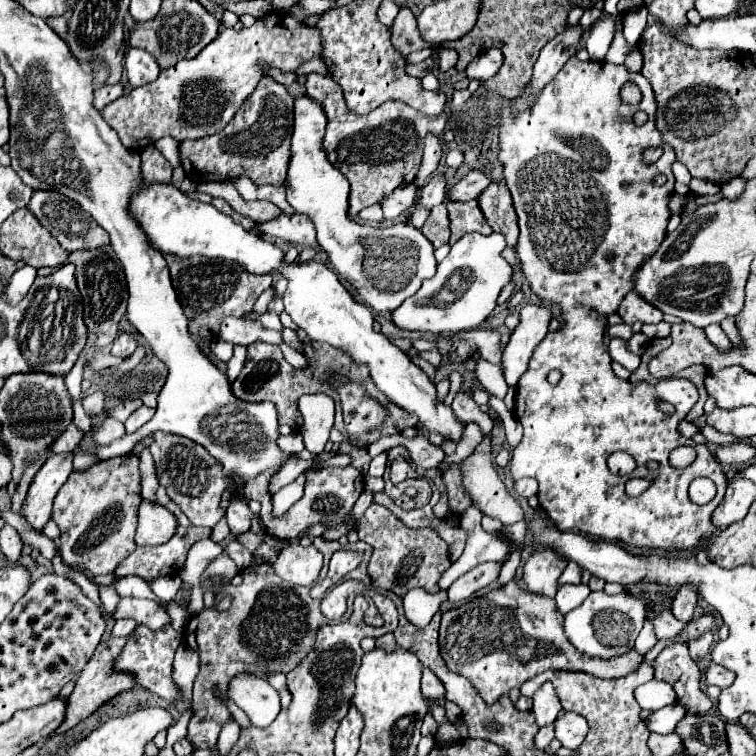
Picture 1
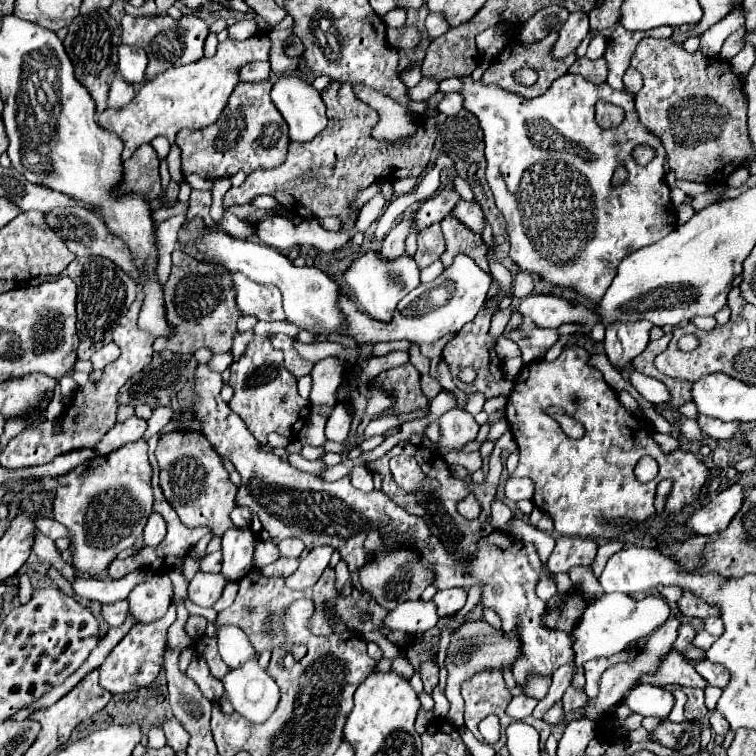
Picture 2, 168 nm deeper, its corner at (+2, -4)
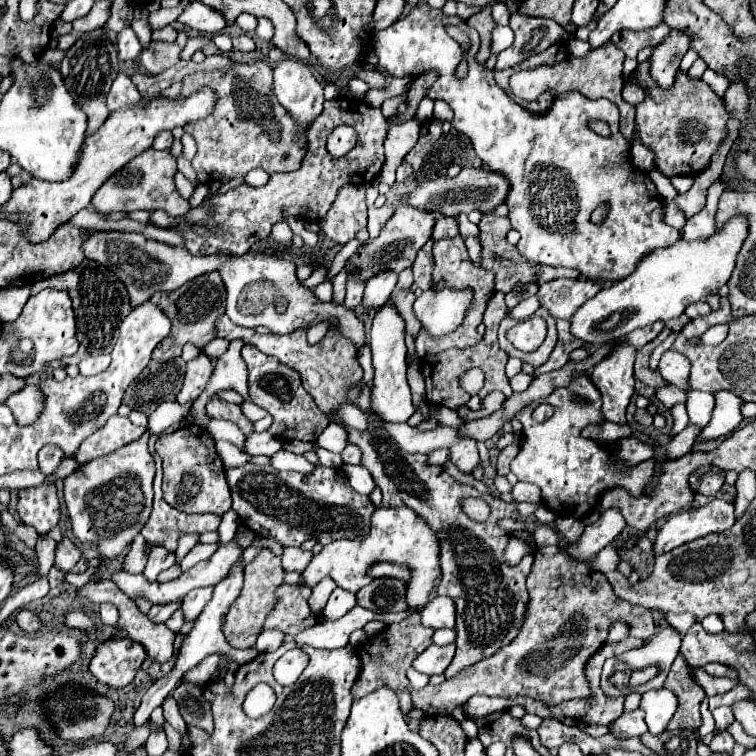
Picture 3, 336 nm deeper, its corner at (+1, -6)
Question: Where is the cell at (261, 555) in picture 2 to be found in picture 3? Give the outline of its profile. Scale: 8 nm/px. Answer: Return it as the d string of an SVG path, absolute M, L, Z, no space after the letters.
M286 547L282 555L282 567L284 571L302 573L304 567L308 567L308 563L312 561L312 557L314 557L312 551L304 551L300 547Z

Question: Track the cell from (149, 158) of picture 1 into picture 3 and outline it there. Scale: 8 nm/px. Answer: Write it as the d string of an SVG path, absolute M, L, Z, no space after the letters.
M150 147L144 153L140 153L138 157L134 157L130 163L126 163L120 171L116 171L116 175L112 175L96 191L96 195L92 197L90 203L100 215L108 215L112 211L134 211L134 209L144 209L144 211L162 209L172 217L184 215L186 211L190 211L190 205L186 199L180 197L180 193L176 189L176 183L174 183L176 171L178 171L176 159L170 155L168 149L156 151Z

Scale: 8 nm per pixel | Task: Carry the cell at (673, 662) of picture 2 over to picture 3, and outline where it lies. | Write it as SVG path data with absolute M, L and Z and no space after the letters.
M692 669L694 681L706 691L706 695L720 695L736 687L740 681L738 679L726 679L726 677L712 677L704 669Z

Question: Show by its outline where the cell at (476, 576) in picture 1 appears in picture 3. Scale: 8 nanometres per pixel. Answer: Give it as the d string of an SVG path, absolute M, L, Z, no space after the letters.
M434 597L420 611L422 625L430 629L450 629L456 621L456 607L450 597Z

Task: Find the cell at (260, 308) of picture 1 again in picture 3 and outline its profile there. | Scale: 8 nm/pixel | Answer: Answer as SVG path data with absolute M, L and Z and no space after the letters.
M216 337L216 339L212 339L212 343L206 343L204 347L200 347L200 351L208 357L220 357L228 349L228 345L230 345L230 341Z

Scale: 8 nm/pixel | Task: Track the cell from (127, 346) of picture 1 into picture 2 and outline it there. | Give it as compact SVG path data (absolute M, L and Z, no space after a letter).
M109 343L109 345L97 349L97 351L91 355L91 363L93 363L95 369L101 369L101 367L105 367L107 363L115 361L115 357L119 357L119 347L117 347L115 343Z

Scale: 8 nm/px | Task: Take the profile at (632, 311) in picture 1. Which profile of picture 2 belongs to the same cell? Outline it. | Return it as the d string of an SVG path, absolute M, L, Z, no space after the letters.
M631 321L627 325L609 325L605 335L605 353L615 367L625 367L649 343L649 321Z

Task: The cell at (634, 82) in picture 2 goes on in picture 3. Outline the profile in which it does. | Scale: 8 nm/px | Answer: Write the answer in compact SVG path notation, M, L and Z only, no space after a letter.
M624 84L622 88L622 97L624 97L624 101L628 101L630 105L638 105L638 103L642 103L645 98L645 92L643 88L638 85L632 84Z

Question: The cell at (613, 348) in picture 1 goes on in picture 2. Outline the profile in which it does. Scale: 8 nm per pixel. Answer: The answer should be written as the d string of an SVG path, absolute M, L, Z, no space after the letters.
M631 369L629 381L631 381L631 385L633 385L647 401L663 403L663 401L669 399L669 391L667 391L667 387L665 387L661 381L653 379L653 377L647 377L647 375L639 373L637 369Z

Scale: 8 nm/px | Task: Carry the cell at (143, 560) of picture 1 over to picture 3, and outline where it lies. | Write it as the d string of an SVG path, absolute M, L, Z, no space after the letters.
M151 435L148 446L154 456L156 474L154 478L154 509L148 519L148 523L142 527L142 537L148 543L156 543L166 547L168 551L176 551L178 545L178 533L180 531L216 531L220 525L220 515L204 513L204 515L188 515L174 507L170 507L163 499L162 483L163 469L162 460L155 452L155 443L158 436Z

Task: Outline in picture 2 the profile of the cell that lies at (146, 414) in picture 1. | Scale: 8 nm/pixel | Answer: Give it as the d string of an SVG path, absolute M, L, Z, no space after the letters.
M133 415L131 419L123 421L123 423L117 423L113 429L109 429L109 433L103 437L103 441L99 441L95 445L95 449L105 455L105 453L111 453L115 449L119 449L121 445L125 443L131 443L131 441L137 441L143 437L143 431L147 429L147 421Z

